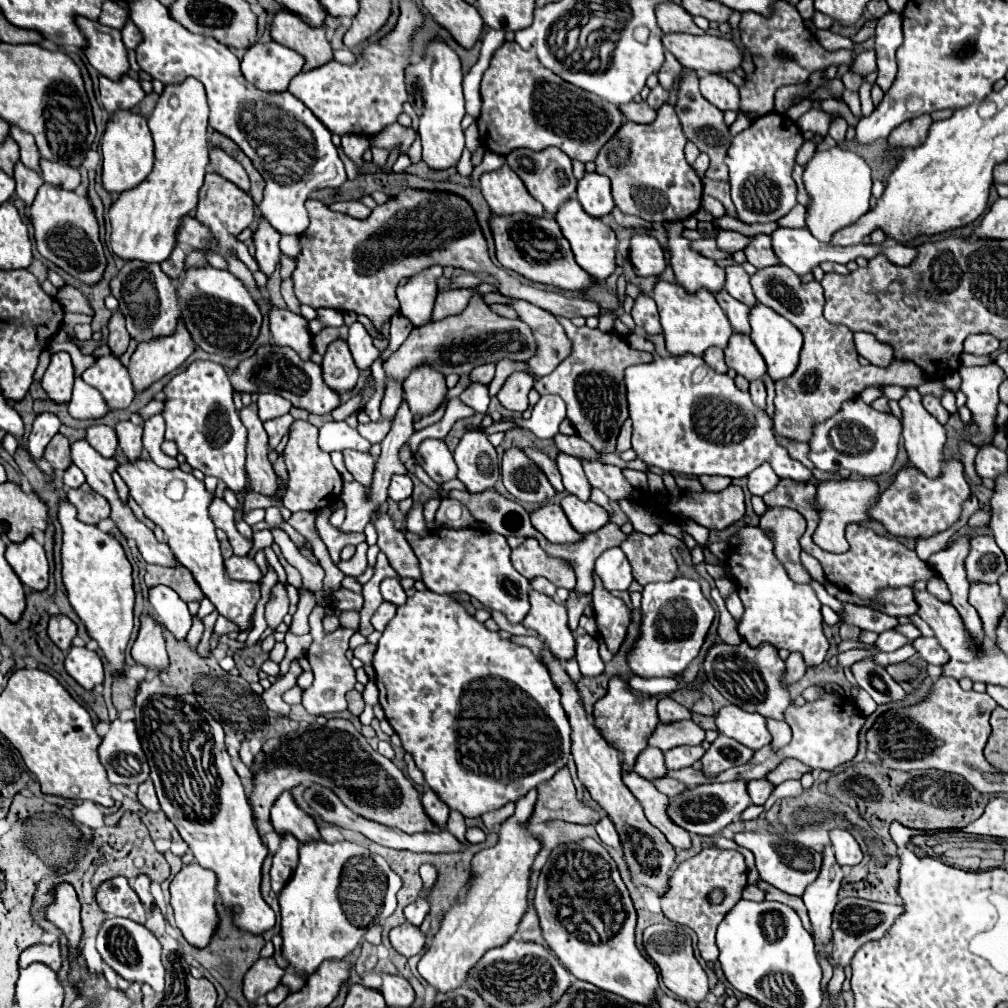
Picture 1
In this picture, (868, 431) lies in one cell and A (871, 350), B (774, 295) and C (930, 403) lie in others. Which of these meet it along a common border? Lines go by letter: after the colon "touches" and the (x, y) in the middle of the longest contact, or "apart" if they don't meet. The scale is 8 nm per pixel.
A: apart
B: touches (830, 417)
C: apart

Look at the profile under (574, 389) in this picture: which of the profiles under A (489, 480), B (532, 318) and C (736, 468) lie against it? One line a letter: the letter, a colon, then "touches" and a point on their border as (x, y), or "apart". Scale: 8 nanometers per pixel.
A: apart
B: touches (567, 354)
C: touches (624, 383)

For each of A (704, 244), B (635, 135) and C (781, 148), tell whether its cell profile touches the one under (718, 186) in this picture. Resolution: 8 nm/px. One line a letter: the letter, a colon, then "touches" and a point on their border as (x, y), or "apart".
A: apart
B: touches (702, 186)
C: touches (732, 201)

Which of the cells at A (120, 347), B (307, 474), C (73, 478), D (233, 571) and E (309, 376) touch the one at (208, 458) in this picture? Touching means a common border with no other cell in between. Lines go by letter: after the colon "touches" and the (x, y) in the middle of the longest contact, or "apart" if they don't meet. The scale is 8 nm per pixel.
A: apart
B: apart
C: apart
D: apart
E: touches (230, 382)

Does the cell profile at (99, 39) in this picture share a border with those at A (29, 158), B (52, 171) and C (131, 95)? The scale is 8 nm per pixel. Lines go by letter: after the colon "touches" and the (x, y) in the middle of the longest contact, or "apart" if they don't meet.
A: apart
B: apart
C: touches (112, 79)

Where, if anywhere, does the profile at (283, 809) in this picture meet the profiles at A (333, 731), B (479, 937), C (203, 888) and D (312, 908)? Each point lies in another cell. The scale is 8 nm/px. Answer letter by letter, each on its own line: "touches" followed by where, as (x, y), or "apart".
A: touches (272, 805)
B: apart
C: apart
D: touches (310, 841)

